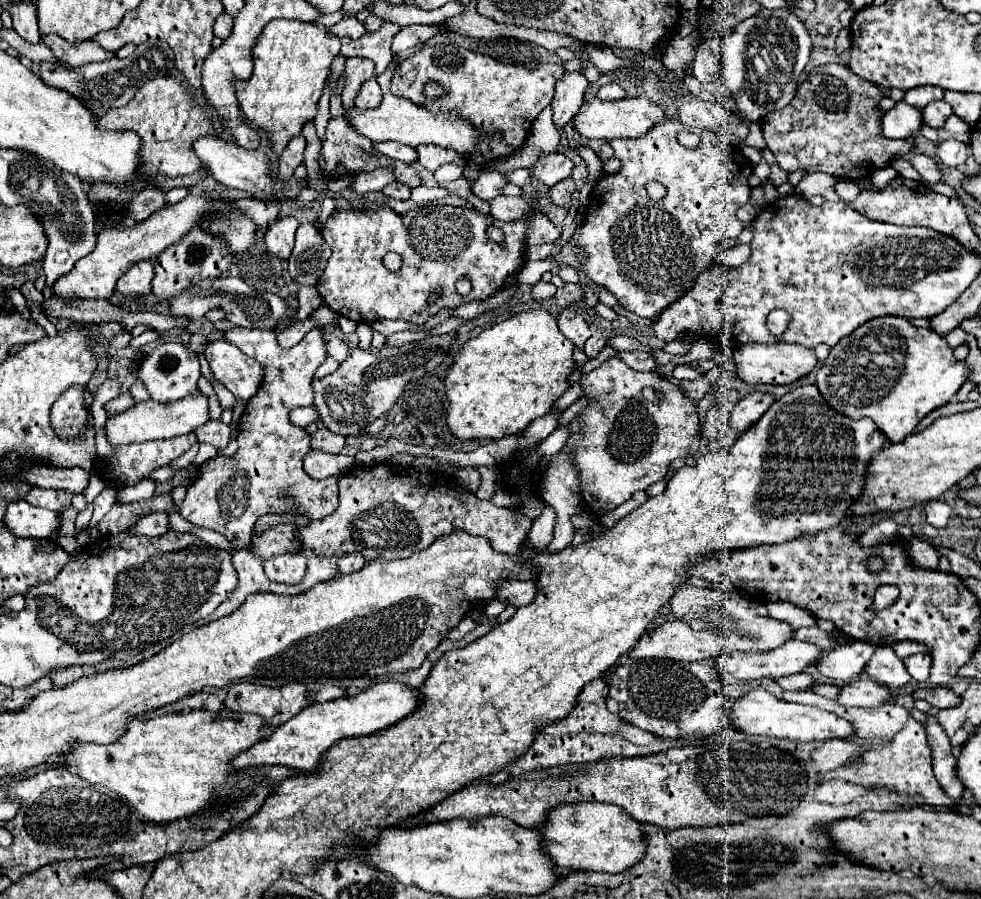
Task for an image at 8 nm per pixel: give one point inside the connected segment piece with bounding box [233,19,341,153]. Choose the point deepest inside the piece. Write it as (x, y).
(291, 59)

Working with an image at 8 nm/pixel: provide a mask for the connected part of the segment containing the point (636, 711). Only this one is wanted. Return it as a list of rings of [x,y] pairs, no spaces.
[[[645,659],[645,661],[635,661],[631,665],[619,665],[615,667],[615,671],[607,673],[605,679],[609,681],[609,697],[613,697],[619,703],[619,717],[659,737],[667,737],[667,739],[701,737],[701,735],[719,733],[723,727],[727,727],[727,711],[731,703],[723,693],[723,683],[715,671],[713,659],[705,659],[699,663]]]

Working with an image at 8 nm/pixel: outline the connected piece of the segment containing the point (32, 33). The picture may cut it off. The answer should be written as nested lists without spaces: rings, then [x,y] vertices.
[[[17,1],[9,5],[9,13],[13,19],[15,31],[29,43],[41,41],[37,33],[37,17],[35,17],[35,5],[31,1]]]

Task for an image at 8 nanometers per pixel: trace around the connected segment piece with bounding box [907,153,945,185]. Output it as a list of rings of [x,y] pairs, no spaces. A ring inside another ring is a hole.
[[[907,153],[907,159],[913,163],[913,167],[919,171],[919,175],[925,183],[929,183],[929,185],[945,183],[943,181],[943,171],[933,157],[929,157],[929,155],[909,155]]]

